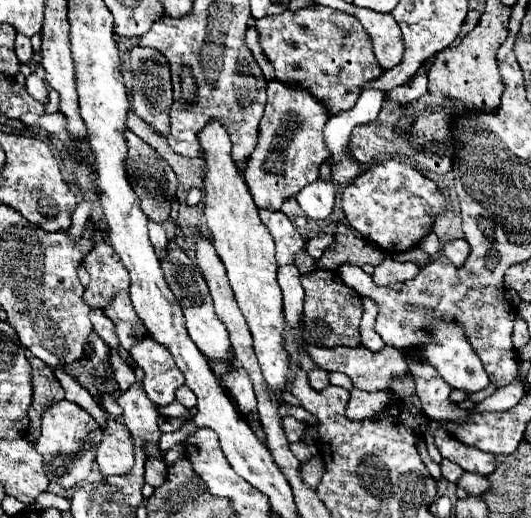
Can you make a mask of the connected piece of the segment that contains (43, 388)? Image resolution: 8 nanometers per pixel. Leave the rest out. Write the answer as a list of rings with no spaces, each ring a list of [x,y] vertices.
[[[37,357],[27,359],[31,363],[33,369],[33,401],[29,407],[29,429],[27,429],[27,437],[35,443],[37,435],[39,435],[39,427],[41,427],[41,415],[45,411],[45,407],[53,401],[61,401],[63,399],[63,391],[61,385],[57,383],[53,369],[43,365]]]

